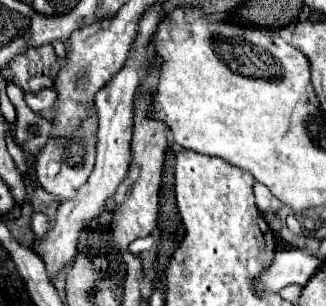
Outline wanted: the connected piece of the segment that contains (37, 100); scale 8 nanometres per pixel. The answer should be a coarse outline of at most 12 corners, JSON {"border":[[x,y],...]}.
{"border":[[54,90],[26,94],[26,104],[34,112],[56,106]]}

